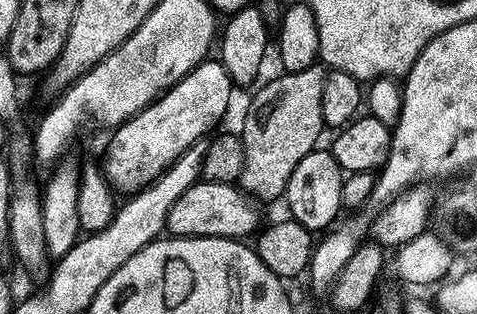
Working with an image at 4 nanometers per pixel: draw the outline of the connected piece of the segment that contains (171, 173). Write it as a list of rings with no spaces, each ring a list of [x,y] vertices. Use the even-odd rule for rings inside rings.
[[[201,148],[185,149],[181,157],[165,169],[161,177],[153,183],[141,188],[129,199],[117,206],[114,218],[107,229],[101,229],[98,233],[83,236],[73,247],[59,258],[57,265],[62,271],[68,271],[84,289],[97,291],[111,275],[136,251],[140,251],[149,245],[151,241],[161,238],[166,229],[166,220],[172,211],[172,207],[178,201],[178,197],[184,195],[186,189],[191,189],[199,180],[200,170],[204,164],[204,153]]]

